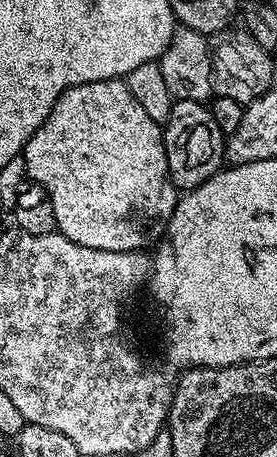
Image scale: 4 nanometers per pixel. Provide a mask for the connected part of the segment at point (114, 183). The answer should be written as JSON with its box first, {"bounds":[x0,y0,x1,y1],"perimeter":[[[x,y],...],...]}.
{"bounds":[22,78,177,251],"perimeter":[[[122,78],[78,83],[77,86],[61,93],[61,97],[53,105],[49,117],[45,117],[45,121],[37,129],[37,133],[33,133],[33,137],[29,137],[29,141],[23,146],[22,156],[27,170],[27,179],[30,182],[41,184],[47,191],[47,196],[53,201],[53,213],[58,234],[69,237],[69,241],[77,241],[77,245],[85,245],[85,249],[142,251],[163,238],[163,232],[166,231],[167,223],[173,217],[173,209],[177,202],[177,188],[171,182],[169,165],[165,157],[163,129],[157,121],[153,121],[153,117],[149,117],[149,113],[145,113],[145,109],[141,109],[137,97],[133,97],[133,93],[129,93],[127,84]]]}

